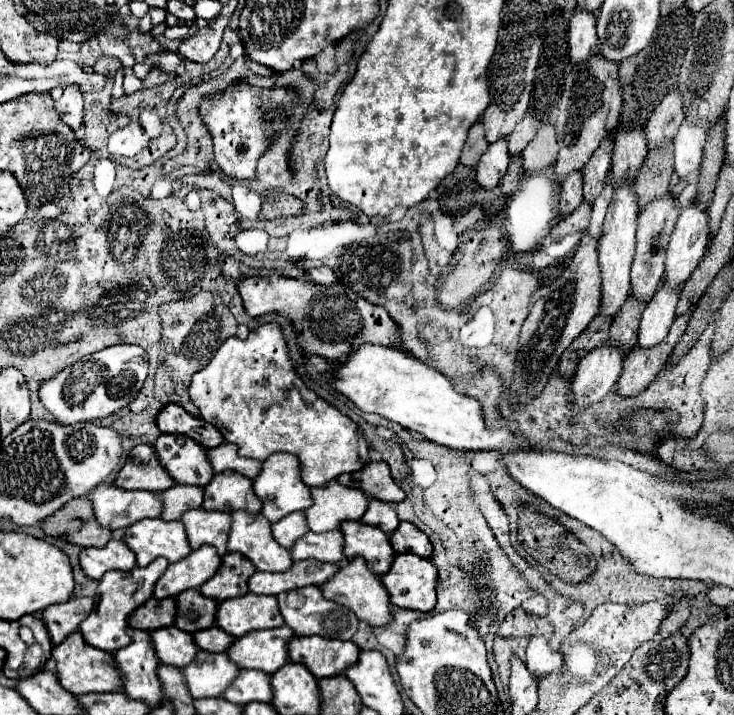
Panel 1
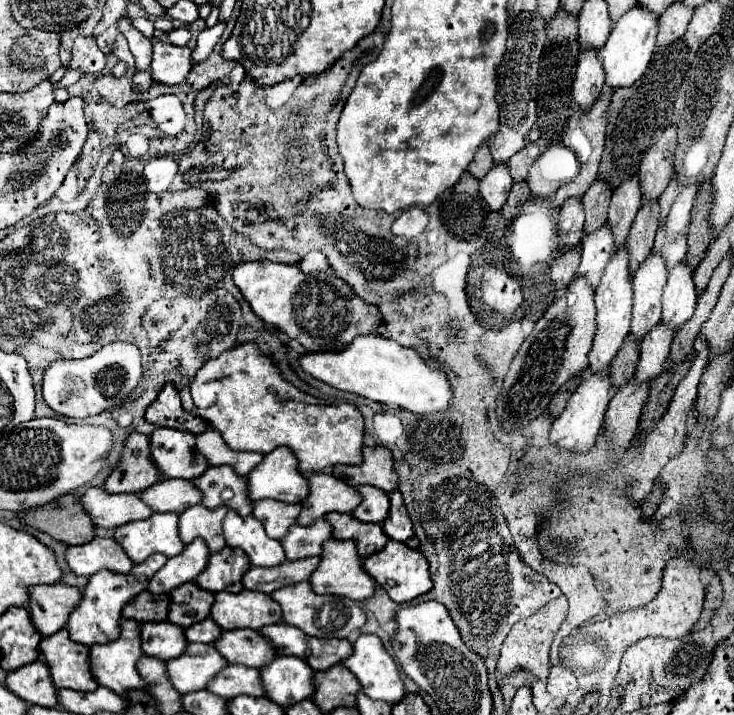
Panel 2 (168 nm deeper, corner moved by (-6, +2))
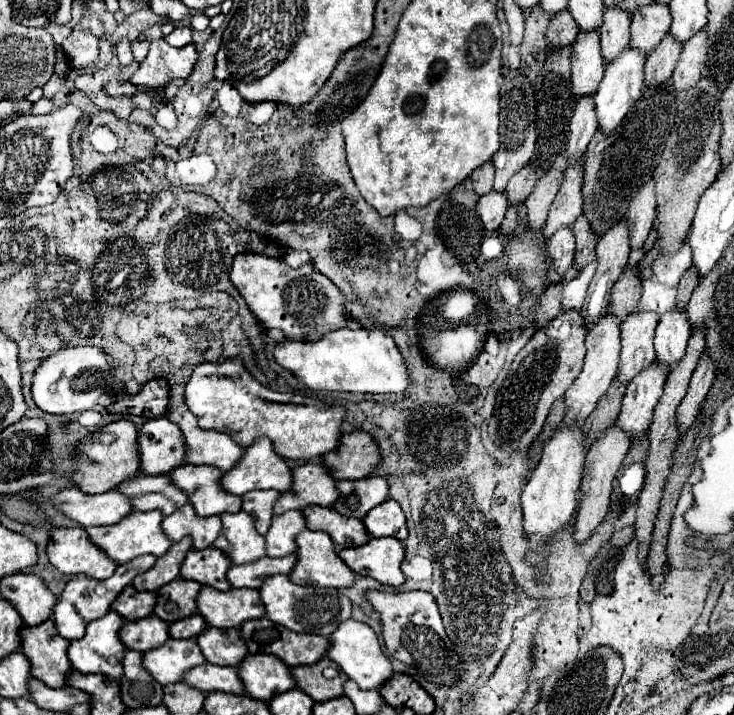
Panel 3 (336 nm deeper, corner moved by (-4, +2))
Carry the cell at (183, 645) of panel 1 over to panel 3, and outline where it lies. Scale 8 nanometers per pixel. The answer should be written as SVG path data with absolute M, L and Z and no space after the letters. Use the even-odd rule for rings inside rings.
M148 616L146 620L138 622L124 622L120 634L124 646L136 652L148 652L160 648L170 638L168 624L164 620L158 620L158 616Z

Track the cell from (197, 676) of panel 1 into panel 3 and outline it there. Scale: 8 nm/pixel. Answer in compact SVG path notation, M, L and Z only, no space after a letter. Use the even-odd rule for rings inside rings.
M170 638L164 646L154 648L154 652L144 652L146 670L162 684L182 682L182 676L194 668L204 664L206 658L198 648L196 640L174 640Z

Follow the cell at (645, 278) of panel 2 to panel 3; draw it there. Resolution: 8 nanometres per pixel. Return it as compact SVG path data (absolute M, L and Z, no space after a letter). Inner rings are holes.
M634 310L622 322L622 354L618 378L624 386L650 362L654 362L654 328L658 324L656 312Z

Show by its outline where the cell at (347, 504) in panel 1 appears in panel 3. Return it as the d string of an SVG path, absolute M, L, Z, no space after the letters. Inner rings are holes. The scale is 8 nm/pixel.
M306 462L292 470L292 490L282 494L274 504L274 512L282 514L288 510L304 510L306 506L334 506L338 490L334 478L322 468L322 464Z

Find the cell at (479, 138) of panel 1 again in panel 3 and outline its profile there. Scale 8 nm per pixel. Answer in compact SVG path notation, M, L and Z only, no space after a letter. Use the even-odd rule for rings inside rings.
M488 160L486 164L482 164L482 168L476 168L470 178L472 178L472 182L474 182L474 190L476 190L478 196L490 192L490 190L492 190L492 182L494 182L492 162Z

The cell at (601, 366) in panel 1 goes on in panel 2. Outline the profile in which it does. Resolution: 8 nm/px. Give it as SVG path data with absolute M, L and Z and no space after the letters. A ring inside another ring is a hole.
M600 372L600 376L592 376L584 380L576 392L570 396L564 412L554 420L554 426L550 430L550 442L564 448L564 450L578 450L588 452L596 444L596 436L600 434L604 412L608 408L610 396L612 396L612 384L608 378L604 378L606 372Z

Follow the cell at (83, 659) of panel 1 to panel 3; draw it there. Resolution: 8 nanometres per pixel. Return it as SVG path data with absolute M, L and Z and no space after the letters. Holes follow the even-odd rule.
M52 620L22 628L22 652L32 662L32 676L50 688L68 686L66 680L72 672L68 644L70 642L56 632Z

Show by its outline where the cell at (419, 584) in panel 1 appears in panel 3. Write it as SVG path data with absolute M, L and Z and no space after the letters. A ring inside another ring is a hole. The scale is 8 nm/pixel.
M372 538L364 546L340 550L340 556L356 574L366 574L380 584L398 588L406 580L400 570L406 550L396 538Z

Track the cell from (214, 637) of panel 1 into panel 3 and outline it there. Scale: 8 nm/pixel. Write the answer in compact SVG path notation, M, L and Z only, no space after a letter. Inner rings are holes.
M198 614L170 624L170 636L172 636L172 638L182 638L182 640L184 640L184 638L196 638L196 636L202 634L204 630L206 630L206 622L204 622L202 616L198 616Z

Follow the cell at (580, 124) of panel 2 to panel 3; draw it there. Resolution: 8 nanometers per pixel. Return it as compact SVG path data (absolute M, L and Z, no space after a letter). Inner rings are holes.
M574 160L570 168L566 168L564 184L556 194L550 214L544 226L544 236L550 238L560 226L572 226L578 214L582 212L582 160Z

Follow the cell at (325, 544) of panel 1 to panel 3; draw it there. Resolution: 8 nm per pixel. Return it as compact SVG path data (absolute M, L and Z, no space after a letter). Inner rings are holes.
M290 510L286 514L274 516L272 526L266 534L268 556L282 558L288 554L296 554L298 544L294 544L294 540L298 536L298 532L302 532L304 528L306 528L306 518L298 510Z

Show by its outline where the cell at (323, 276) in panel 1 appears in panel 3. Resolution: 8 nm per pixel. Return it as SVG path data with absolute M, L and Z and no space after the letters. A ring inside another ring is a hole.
M286 250L284 262L288 266L292 266L292 268L300 268L302 264L308 264L310 262L310 254L304 252L304 250Z

